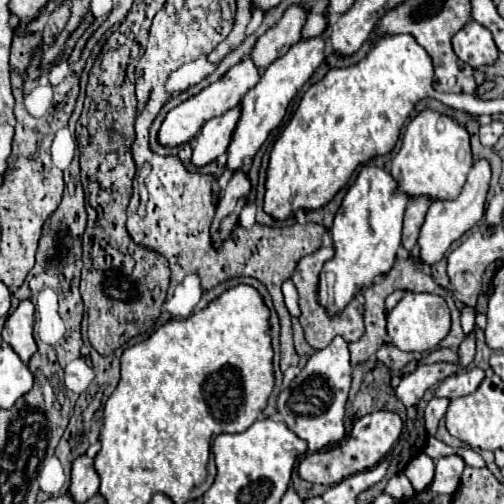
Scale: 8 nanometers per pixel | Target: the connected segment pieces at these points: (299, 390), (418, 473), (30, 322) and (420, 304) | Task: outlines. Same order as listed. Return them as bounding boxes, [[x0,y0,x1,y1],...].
[[278,338,352,452],[406,452,434,492],[2,300,36,362],[388,292,450,352]]

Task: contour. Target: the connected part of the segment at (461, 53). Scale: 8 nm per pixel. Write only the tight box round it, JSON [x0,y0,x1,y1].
[452,20,498,68]

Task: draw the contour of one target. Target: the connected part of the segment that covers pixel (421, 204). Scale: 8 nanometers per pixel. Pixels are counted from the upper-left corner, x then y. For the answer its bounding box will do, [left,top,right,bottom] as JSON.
[402,196,430,250]

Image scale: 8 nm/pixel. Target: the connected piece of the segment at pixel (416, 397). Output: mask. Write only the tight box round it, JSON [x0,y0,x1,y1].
[396,362,460,419]

